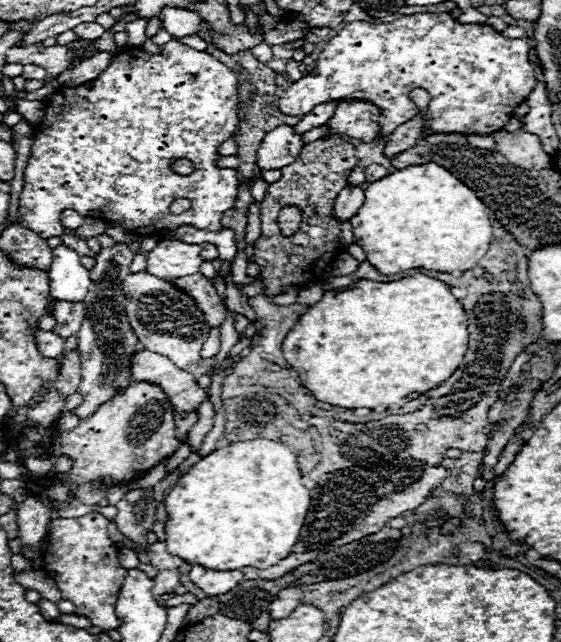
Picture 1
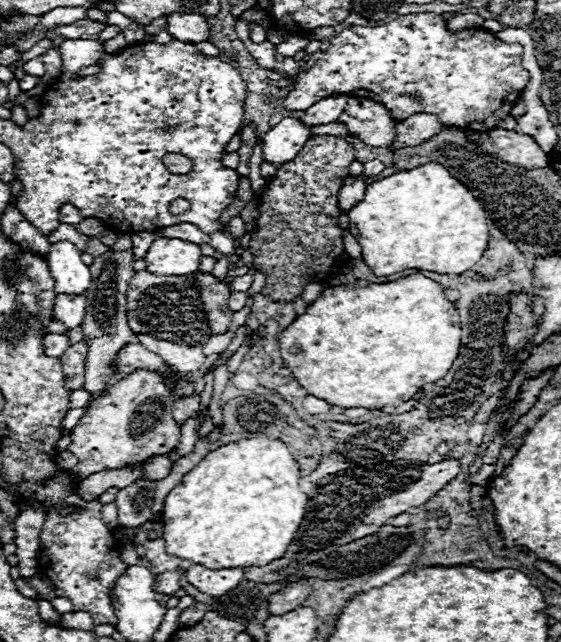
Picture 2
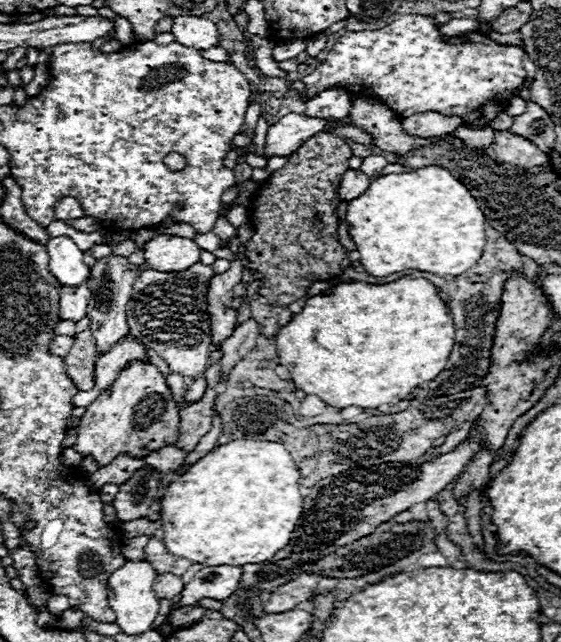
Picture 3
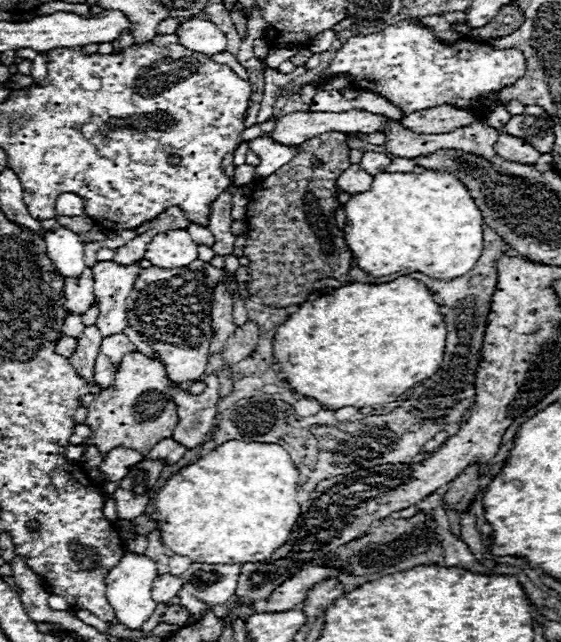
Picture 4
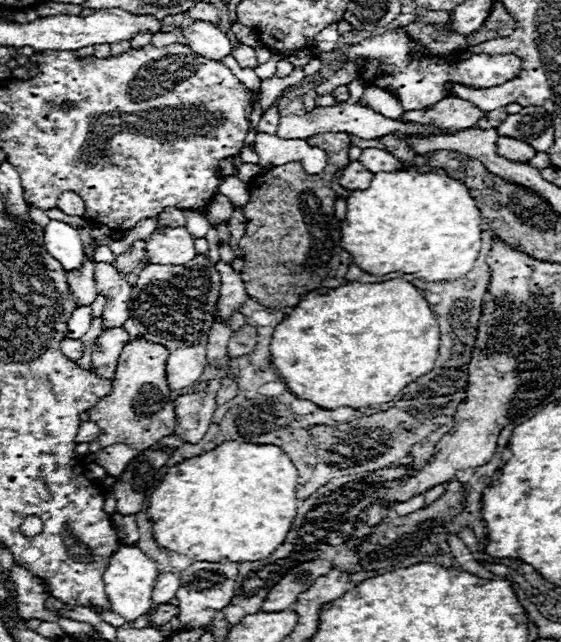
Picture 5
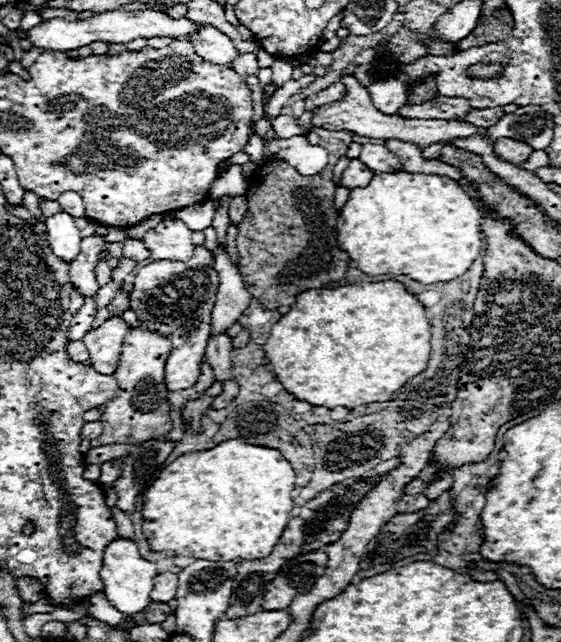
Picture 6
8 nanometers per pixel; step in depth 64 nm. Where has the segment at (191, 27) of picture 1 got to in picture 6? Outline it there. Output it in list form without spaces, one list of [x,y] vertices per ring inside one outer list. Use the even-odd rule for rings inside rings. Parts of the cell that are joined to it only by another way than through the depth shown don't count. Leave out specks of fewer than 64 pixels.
[[[200,26],[196,34],[188,36],[188,40],[196,48],[198,56],[214,64],[232,64],[238,56],[234,42],[214,26]]]

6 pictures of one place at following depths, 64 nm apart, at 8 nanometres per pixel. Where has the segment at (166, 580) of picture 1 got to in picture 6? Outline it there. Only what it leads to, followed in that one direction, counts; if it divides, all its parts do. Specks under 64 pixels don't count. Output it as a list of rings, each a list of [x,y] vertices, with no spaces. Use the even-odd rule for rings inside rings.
[[[164,572],[158,574],[154,578],[154,588],[150,592],[150,598],[154,602],[168,602],[176,596],[176,588],[178,588],[178,576],[172,572]]]

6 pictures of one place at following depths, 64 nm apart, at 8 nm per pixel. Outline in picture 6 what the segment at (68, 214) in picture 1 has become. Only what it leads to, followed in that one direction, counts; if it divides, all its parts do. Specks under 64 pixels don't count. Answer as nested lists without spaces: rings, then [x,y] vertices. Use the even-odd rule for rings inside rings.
[[[64,192],[60,198],[58,198],[58,204],[70,212],[74,218],[82,218],[84,216],[84,198],[78,194],[78,192]]]

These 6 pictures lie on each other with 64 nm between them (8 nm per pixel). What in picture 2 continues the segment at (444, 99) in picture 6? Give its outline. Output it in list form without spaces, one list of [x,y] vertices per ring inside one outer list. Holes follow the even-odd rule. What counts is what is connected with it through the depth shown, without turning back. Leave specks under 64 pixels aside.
[[[414,114],[414,116],[398,122],[398,126],[396,126],[398,142],[392,146],[392,150],[404,148],[404,146],[418,146],[444,130],[448,130],[448,126],[444,126],[438,120],[438,116]]]

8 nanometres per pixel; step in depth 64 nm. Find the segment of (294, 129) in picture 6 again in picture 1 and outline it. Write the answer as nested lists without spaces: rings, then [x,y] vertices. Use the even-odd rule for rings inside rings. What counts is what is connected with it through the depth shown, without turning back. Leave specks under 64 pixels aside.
[[[280,124],[278,128],[266,132],[264,140],[256,150],[256,164],[264,168],[282,168],[292,164],[302,150],[302,134],[294,132],[294,126]]]

